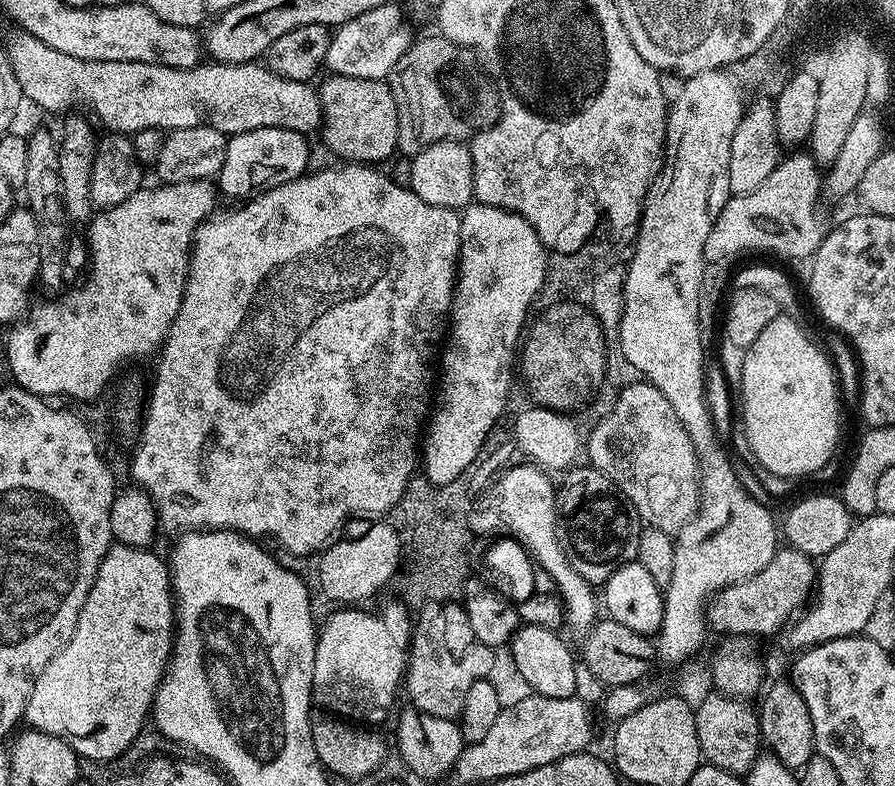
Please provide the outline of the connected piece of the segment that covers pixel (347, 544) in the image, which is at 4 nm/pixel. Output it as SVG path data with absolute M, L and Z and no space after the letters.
M378 520L371 524L374 525L360 538L335 541L321 553L319 559L322 566L322 582L330 596L344 598L345 602L346 598L352 598L356 604L360 604L380 591L395 572L397 575L403 557L397 532L388 522Z

